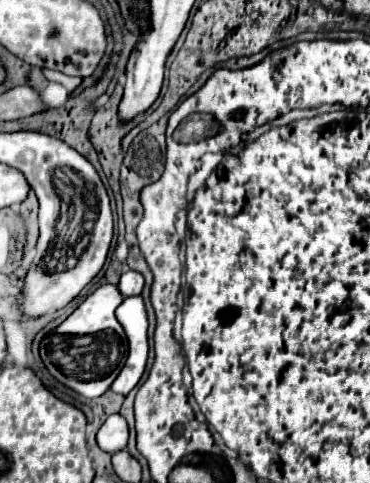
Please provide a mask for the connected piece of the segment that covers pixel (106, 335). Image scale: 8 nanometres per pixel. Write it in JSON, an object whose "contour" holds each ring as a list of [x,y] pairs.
{"contour":[[[102,285],[90,293],[80,307],[52,329],[40,343],[40,357],[48,373],[70,387],[72,391],[84,395],[86,399],[96,399],[110,389],[110,383],[122,369],[128,355],[128,341],[122,325],[114,317],[116,307],[122,303],[122,295],[116,285]]]}

